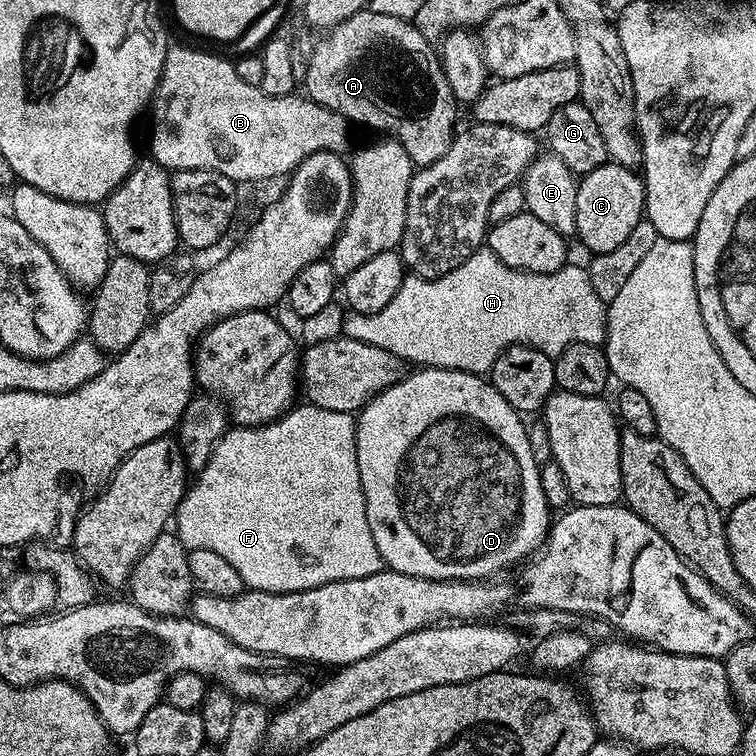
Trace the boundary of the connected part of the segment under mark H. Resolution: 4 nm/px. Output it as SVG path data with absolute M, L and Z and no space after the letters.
M479 250L445 277L423 280L416 275L405 275L398 294L374 314L345 311L344 335L380 346L412 366L488 374L495 360L513 344L528 345L553 358L574 343L603 345L608 335L608 310L594 292L587 267L579 268L575 262L569 262L550 274L519 272L492 252Z

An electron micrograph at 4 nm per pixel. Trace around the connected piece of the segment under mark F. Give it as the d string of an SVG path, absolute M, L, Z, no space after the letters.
M304 402L301 408L293 406L284 415L269 424L255 426L232 426L217 442L204 469L191 481L180 505L176 508L174 531L189 550L214 550L226 558L238 574L242 574L245 585L257 592L301 592L330 582L342 582L350 578L366 578L381 571L382 561L378 546L374 546L374 534L370 534L370 518L366 518L366 498L362 494L362 482L358 478L358 454L356 453L356 421L353 413L320 409Z

